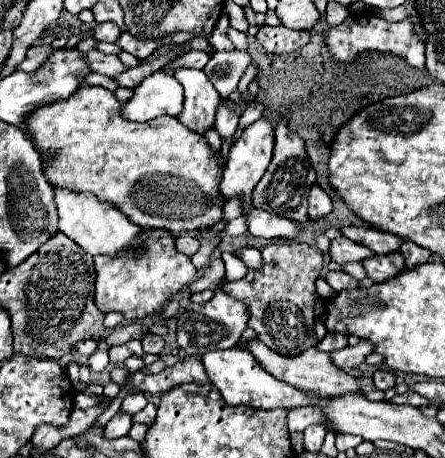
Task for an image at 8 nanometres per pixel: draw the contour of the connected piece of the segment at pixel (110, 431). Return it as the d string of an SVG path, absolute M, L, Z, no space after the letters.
M115 414L115 416L107 422L107 426L105 426L105 430L103 430L103 438L113 440L113 438L127 436L129 428L131 428L131 414Z

